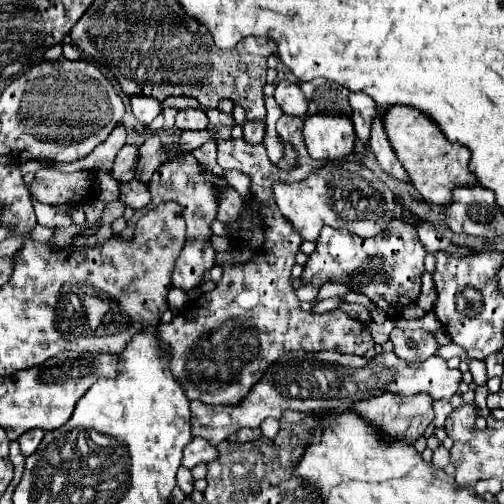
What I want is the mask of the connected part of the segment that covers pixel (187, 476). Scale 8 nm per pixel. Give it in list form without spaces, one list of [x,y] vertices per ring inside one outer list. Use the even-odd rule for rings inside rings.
[[[180,467],[180,469],[178,469],[178,487],[180,487],[186,495],[190,495],[192,489],[194,489],[192,473],[190,473],[186,467]]]

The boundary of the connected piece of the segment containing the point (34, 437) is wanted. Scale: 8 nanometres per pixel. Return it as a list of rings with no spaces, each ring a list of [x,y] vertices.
[[[32,429],[32,433],[24,433],[24,437],[18,439],[22,453],[24,453],[26,457],[32,455],[32,453],[36,451],[36,447],[40,445],[42,437],[44,437],[44,431],[42,431],[42,429]]]

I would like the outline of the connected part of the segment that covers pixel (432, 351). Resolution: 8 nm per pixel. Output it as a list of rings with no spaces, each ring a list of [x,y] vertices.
[[[394,329],[390,335],[390,341],[394,343],[394,353],[408,361],[408,363],[420,363],[426,361],[428,357],[436,355],[438,351],[438,341],[434,339],[432,333],[428,331],[404,331],[404,329]]]

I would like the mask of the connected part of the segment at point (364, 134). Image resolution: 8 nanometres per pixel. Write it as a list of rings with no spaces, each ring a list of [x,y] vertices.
[[[350,93],[348,101],[352,105],[352,123],[356,129],[356,135],[366,143],[370,139],[370,125],[376,115],[376,103],[366,95]]]

